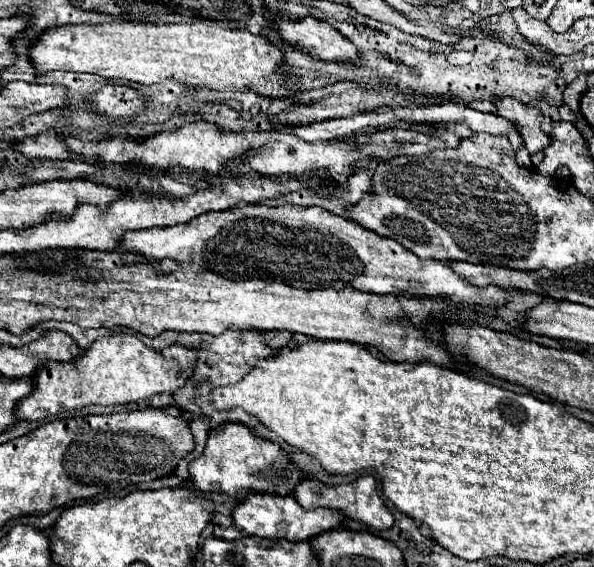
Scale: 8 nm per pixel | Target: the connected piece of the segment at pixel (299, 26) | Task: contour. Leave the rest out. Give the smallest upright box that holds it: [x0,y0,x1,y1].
[279,16,359,60]

